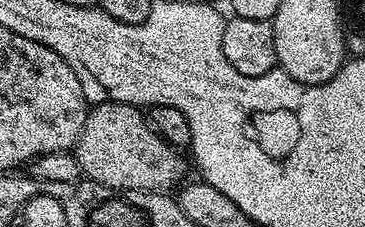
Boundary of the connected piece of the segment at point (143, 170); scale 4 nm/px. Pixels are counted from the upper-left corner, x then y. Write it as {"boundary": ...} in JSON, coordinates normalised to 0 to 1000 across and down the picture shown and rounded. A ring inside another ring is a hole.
{"boundary":[[[359,454],[247,467],[205,634],[205,678],[230,784],[310,841],[452,850],[466,837],[460,824],[482,828],[510,784],[507,700],[496,687],[504,678],[427,577],[384,467]]]}

